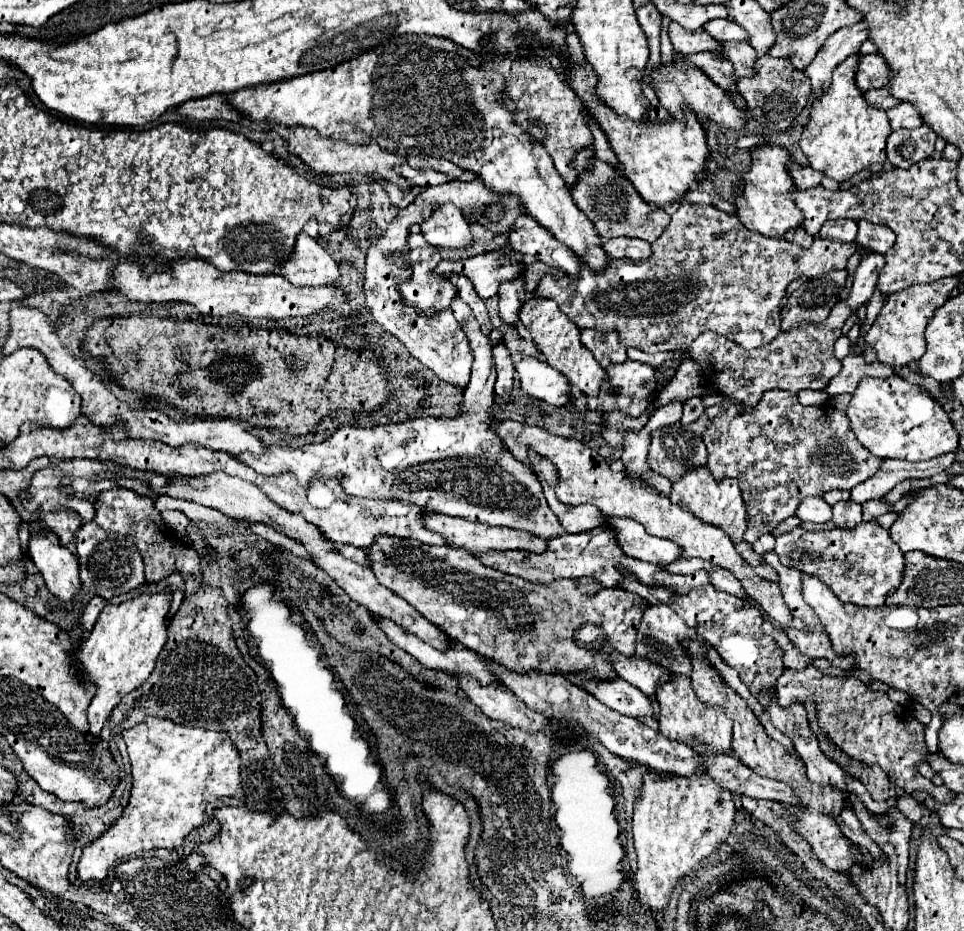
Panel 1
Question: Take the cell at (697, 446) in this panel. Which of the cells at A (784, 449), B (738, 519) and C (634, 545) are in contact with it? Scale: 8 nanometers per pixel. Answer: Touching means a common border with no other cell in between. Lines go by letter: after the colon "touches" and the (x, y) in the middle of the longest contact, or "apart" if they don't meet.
A: touches (704, 443)
B: touches (688, 472)
C: apart

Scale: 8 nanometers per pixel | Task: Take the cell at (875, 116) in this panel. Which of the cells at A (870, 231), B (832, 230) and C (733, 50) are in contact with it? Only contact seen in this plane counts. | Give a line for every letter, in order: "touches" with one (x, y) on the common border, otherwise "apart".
A: apart
B: apart
C: apart

